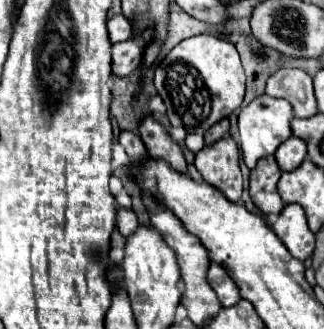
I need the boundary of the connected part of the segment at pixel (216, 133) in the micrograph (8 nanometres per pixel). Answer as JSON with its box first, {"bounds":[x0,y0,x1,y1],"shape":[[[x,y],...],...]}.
{"bounds":[205,118,229,144],"shape":[[[223,118],[221,122],[217,122],[215,126],[211,126],[211,128],[205,132],[205,144],[213,144],[213,142],[217,142],[217,140],[223,138],[227,132],[229,132],[229,120]]]}

